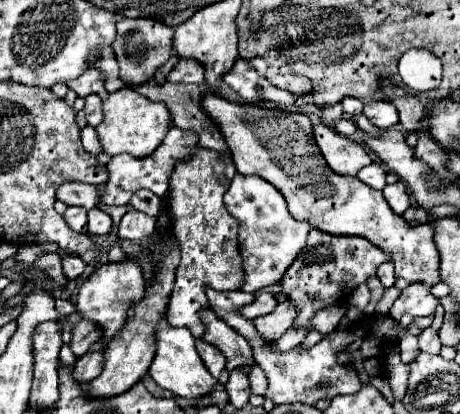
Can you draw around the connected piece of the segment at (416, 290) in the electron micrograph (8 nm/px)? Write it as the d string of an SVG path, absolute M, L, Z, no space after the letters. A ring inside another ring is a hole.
M416 281L410 283L406 289L402 289L400 297L394 301L390 315L398 321L404 313L410 313L412 317L426 317L432 315L438 307L438 299L432 295L430 285Z

